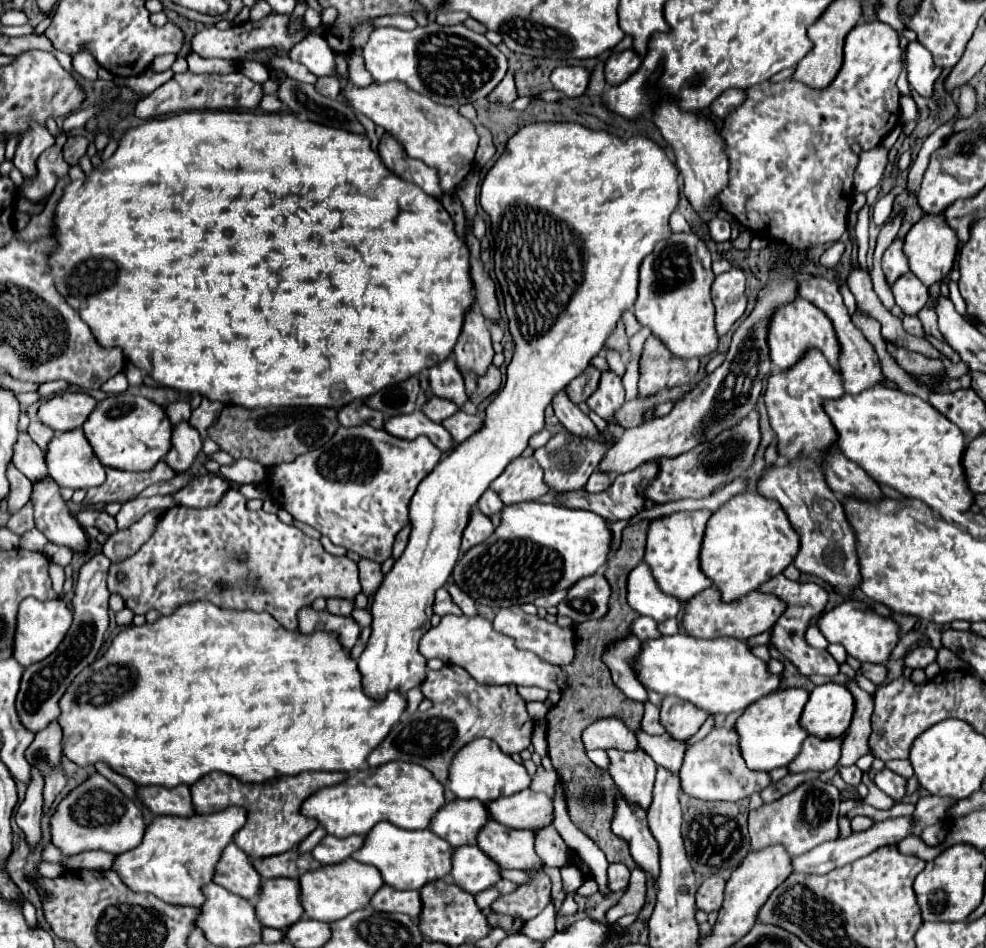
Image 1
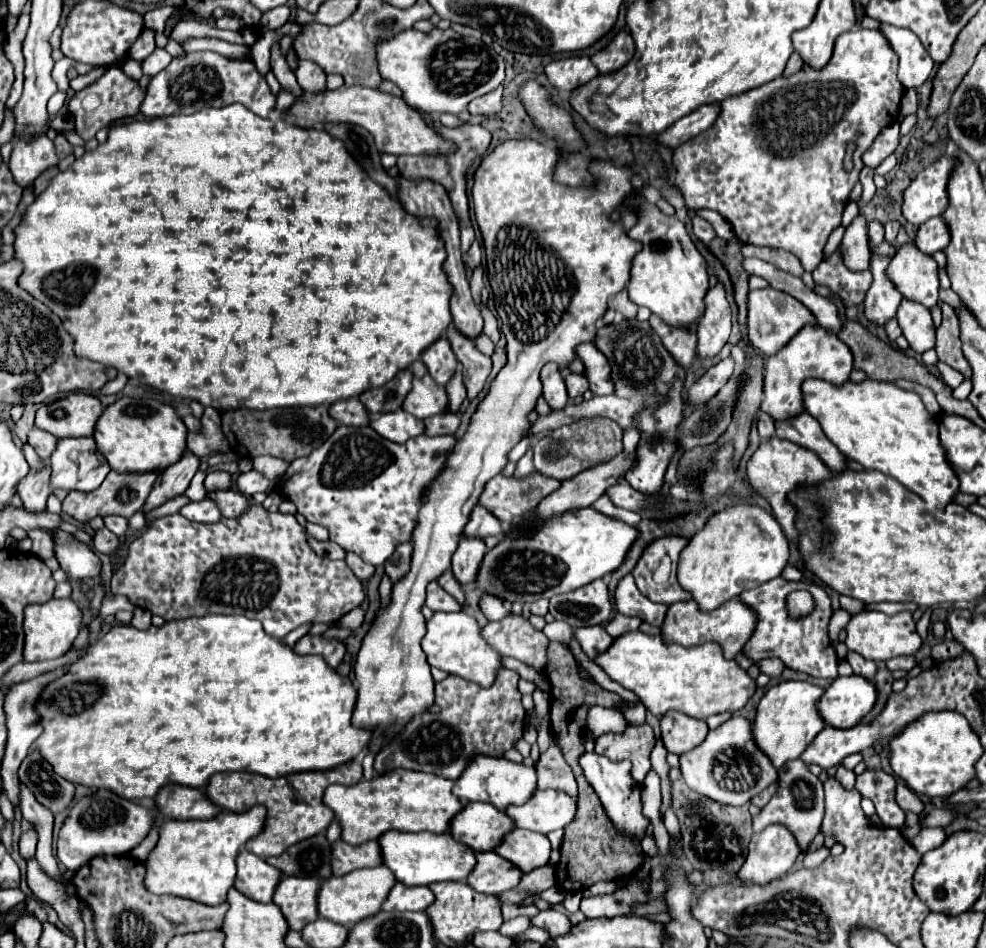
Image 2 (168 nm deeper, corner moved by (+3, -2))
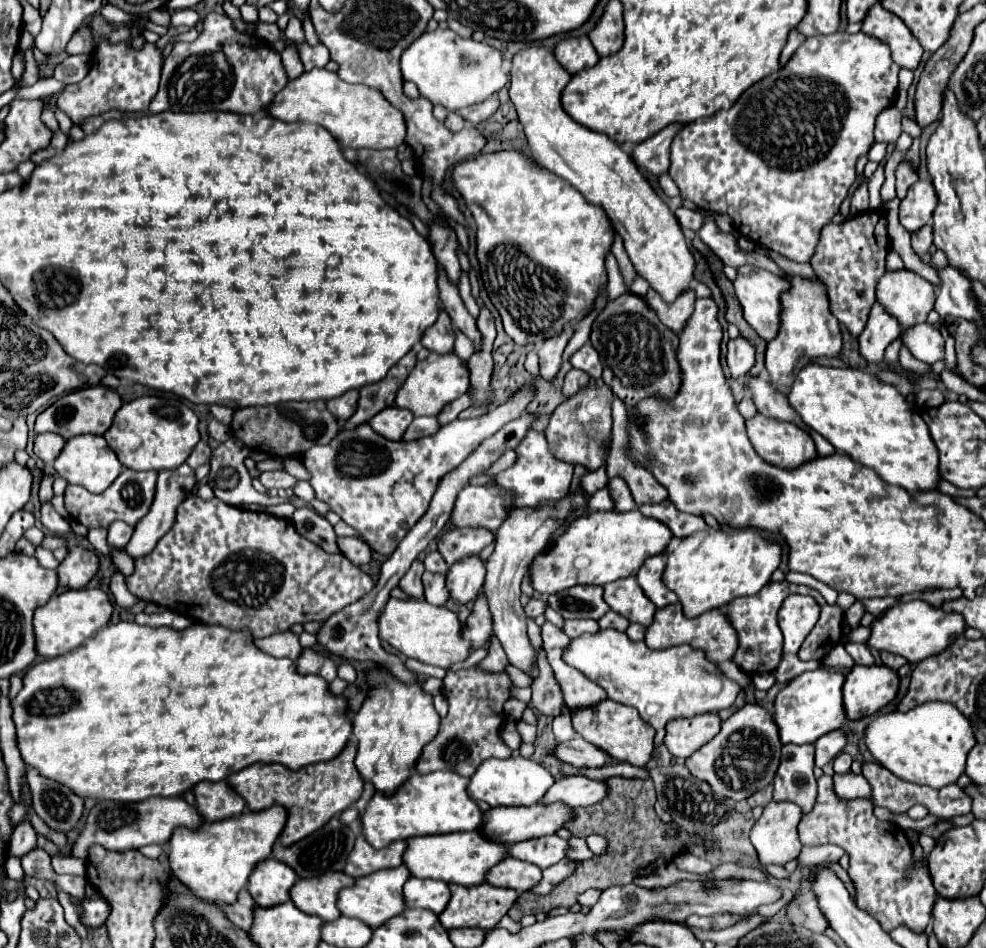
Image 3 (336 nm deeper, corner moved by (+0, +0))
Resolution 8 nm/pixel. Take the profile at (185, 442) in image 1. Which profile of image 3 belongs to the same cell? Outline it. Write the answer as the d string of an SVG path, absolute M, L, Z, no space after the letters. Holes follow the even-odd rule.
M186 463L180 465L178 469L160 471L160 473L158 473L156 497L154 497L152 509L148 511L148 517L144 517L144 521L138 521L138 525L134 527L134 535L132 535L130 543L124 547L124 551L126 551L132 559L138 559L138 557L148 555L148 553L156 547L156 543L160 541L160 537L168 533L168 529L172 527L174 517L176 517L176 507L180 505L180 501L184 501L188 495L192 495L196 483L198 483L198 481L196 481L196 473L194 473L194 469L188 467Z

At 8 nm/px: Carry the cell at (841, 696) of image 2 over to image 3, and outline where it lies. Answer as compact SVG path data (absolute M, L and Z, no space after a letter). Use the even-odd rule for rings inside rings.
M886 665L852 667L842 687L844 711L848 719L854 721L870 717L884 705L892 703L898 693L898 685L898 673Z

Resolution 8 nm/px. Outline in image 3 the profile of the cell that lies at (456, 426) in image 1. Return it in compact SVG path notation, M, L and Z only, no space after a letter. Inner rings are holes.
M416 417L412 421L412 425L408 427L408 431L404 433L404 441L412 441L412 439L420 439L426 435L432 435L440 429L440 421L438 417Z

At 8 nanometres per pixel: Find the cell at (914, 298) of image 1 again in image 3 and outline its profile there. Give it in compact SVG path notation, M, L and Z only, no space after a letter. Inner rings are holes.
M920 323L908 329L908 333L904 333L902 343L910 349L916 359L928 365L944 359L944 339L940 331L930 323Z

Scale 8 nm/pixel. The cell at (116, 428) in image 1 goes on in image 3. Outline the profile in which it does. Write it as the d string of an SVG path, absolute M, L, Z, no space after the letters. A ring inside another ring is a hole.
M138 397L118 409L116 421L110 425L108 433L104 433L104 439L108 441L108 447L116 451L120 463L128 469L176 469L188 459L194 445L200 441L198 417L176 397Z

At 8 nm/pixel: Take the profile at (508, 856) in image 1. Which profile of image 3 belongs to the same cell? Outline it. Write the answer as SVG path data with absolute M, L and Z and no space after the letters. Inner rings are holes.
M546 835L546 837L528 839L528 841L520 841L520 843L512 845L508 849L508 855L516 857L520 861L534 863L540 869L546 869L546 867L558 863L560 859L564 859L566 845L568 843L564 839L560 839L558 835Z

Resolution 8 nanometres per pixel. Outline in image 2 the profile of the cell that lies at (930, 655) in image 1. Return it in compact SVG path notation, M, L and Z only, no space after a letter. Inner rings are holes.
M897 657L897 659L889 659L887 661L887 669L895 671L895 669L903 669L903 671L911 671L915 667L915 657Z

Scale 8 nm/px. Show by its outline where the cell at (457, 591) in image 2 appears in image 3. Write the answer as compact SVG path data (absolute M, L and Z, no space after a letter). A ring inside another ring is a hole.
M434 549L430 551L426 557L424 557L424 565L426 565L426 571L432 571L432 573L448 573L450 565L440 557L440 553Z

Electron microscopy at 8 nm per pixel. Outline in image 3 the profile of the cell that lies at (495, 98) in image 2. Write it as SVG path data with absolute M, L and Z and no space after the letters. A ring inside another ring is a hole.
M492 95L492 97L488 97L488 101L482 101L480 105L472 105L472 107L468 107L468 109L462 109L460 115L462 115L466 121L478 125L478 123L486 121L488 117L492 117L492 113L496 113L498 107L500 107L500 101L498 101L496 95Z

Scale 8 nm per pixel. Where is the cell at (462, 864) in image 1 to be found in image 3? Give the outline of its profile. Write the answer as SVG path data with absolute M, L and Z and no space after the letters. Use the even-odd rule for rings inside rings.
M506 857L506 861L500 861L500 865L494 865L486 873L486 883L496 887L508 887L516 889L518 893L532 889L542 879L542 869L538 869L532 863Z

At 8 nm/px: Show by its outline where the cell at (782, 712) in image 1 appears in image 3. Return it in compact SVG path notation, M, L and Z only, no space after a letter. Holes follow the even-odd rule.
M826 669L806 671L800 677L792 679L774 701L774 721L780 733L782 745L806 745L814 743L824 733L840 729L846 723L846 715L842 709L842 673L832 673Z

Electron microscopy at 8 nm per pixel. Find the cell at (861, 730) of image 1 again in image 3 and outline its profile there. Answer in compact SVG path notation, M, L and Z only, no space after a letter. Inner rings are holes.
M852 771L848 773L836 773L834 775L834 791L840 799L858 799L858 797L870 797L870 785L862 775L856 775Z

